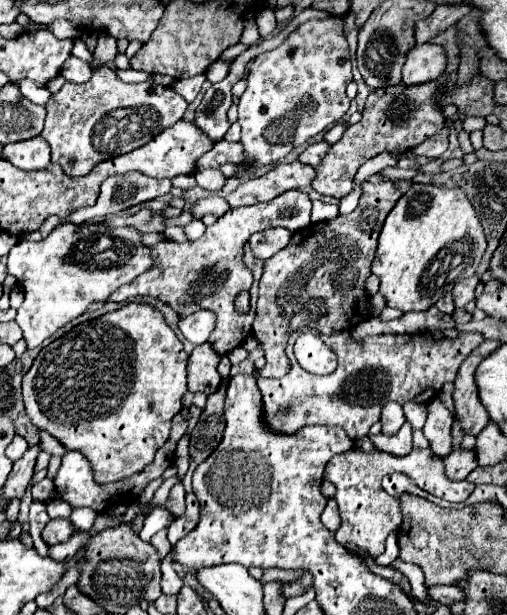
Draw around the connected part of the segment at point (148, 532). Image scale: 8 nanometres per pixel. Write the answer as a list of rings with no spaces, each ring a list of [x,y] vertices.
[[[154,508],[154,510],[148,514],[146,522],[144,522],[144,528],[142,528],[142,532],[140,532],[140,538],[146,540],[146,542],[150,542],[150,538],[152,538],[158,530],[166,528],[168,524],[170,524],[170,512],[164,510],[164,508]]]

